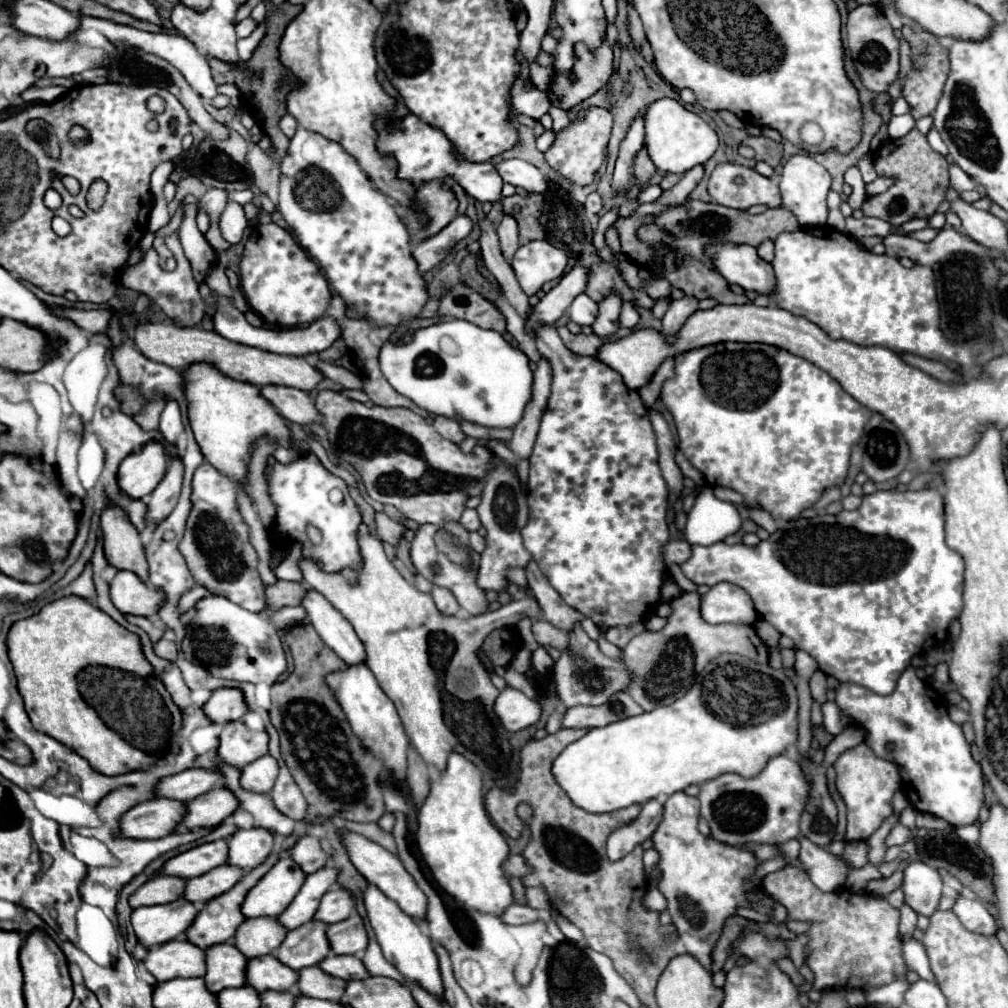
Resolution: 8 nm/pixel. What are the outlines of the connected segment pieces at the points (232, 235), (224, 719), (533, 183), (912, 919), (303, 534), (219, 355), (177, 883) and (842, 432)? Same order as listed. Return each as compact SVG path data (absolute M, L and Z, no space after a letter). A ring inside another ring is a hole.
M229 201L223 215L221 215L221 221L219 221L219 229L221 229L221 235L223 239L229 243L229 245L235 245L241 241L243 237L243 231L247 227L247 219L243 215L243 207Z
M217 689L213 691L211 699L203 705L203 713L215 725L239 721L247 713L243 693L239 689Z
M507 159L495 163L495 169L499 177L505 183L511 183L515 187L523 187L527 191L545 193L547 191L547 179L539 173L539 169L527 161L521 159Z
M903 905L901 907L901 923L899 923L899 929L901 929L899 933L901 933L903 941L909 941L913 937L915 925L917 925L917 913L911 907Z
M313 453L289 465L275 463L275 469L269 479L269 495L271 495L273 505L277 507L277 521L273 525L273 531L277 535L281 537L289 535L291 539L301 541L303 555L317 559L325 571L339 571L343 567L359 567L361 557L359 557L355 531L357 531L357 525L361 523L361 513L355 507L353 499L349 497L345 481L331 475ZM333 489L339 489L343 493L341 503L333 503L329 499ZM307 525L315 525L321 531L323 541L319 545L313 545L309 541Z
M141 321L135 325L135 329L129 331L129 335L135 341L135 349L141 351L147 359L155 363L165 363L173 369L185 369L195 361L207 361L207 363L215 363L215 367L223 375L233 377L237 381L247 381L257 387L273 383L273 385L295 387L301 391L311 391L321 381L321 373L315 367L311 367L303 357L289 357L289 355L279 355L257 347L241 345L221 337L215 331L205 331L201 327L181 327L177 323Z
M155 877L149 879L145 885L141 885L131 897L129 905L131 909L137 909L141 905L161 905L161 903L173 903L183 895L185 879L179 877Z
M717 343L717 345L707 345L701 349L693 349L693 351L677 355L675 357L675 375L663 383L661 399L663 399L665 407L673 413L681 453L687 457L687 461L699 473L703 473L705 481L709 481L707 485L711 485L711 487L719 485L719 487L727 487L727 489L737 491L743 497L747 509L765 509L773 515L775 521L797 519L803 509L813 507L819 501L821 493L827 487L841 485L845 481L847 469L849 469L851 449L859 443L859 437L863 435L863 427L871 417L871 409L867 409L859 401L855 401L849 393L845 393L843 387L829 373L825 373L823 369L819 369L817 365L813 365L807 359L801 359L797 355L791 355L785 349L765 345L765 343Z

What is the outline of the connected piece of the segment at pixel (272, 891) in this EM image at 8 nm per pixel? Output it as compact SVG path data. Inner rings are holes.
M281 857L269 873L265 873L253 889L249 889L241 913L253 917L277 917L293 901L305 881L305 873L289 859Z

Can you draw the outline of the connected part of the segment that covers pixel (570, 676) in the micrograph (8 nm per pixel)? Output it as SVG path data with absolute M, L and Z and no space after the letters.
M575 623L569 633L569 647L563 649L561 657L553 665L553 679L559 703L565 707L577 707L577 705L605 705L611 695L619 691L627 691L631 683L631 671L623 667L623 659L611 659L607 657L595 639L591 639L581 623Z

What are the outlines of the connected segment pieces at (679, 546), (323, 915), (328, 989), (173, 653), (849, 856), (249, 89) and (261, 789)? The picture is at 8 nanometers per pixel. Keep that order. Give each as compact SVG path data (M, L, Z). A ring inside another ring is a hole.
M667 543L663 545L663 561L667 567L681 565L691 557L691 545L689 543Z
M329 889L319 903L319 909L315 913L315 919L321 923L339 923L349 917L349 913L355 909L351 893L343 889Z
M315 965L315 967L305 967L303 971L299 971L297 989L299 989L301 995L307 995L307 997L327 999L327 1001L341 1001L343 999L345 981L325 975Z
M159 639L153 645L153 649L155 649L155 655L159 655L161 659L167 659L167 661L175 661L177 659L177 647L169 639Z
M847 841L843 859L849 861L853 867L863 867L867 863L867 861L863 861L863 841L851 841L851 843Z
M269 1L267 7L269 7L269 13L267 13L267 17L269 17L267 35L265 35L263 41L259 43L259 47L257 47L257 51L253 53L253 57L245 63L247 69L251 69L251 73L253 73L251 79L249 79L245 73L239 73L237 69L231 69L231 65L219 61L219 59L207 59L207 61L209 61L211 73L213 73L213 79L215 79L217 85L221 85L221 83L231 83L231 85L235 85L235 87L239 89L241 101L245 101L245 103L241 103L241 107L243 107L251 117L255 117L257 125L259 125L259 127L263 129L263 133L271 139L273 151L269 153L269 157L271 157L273 161L281 163L281 159L283 159L283 155L287 153L287 147L289 147L289 137L281 133L281 129L279 129L279 119L287 113L285 95L288 95L293 85L292 83L281 85L281 79L288 79L291 75L285 67L279 63L279 59L277 59L277 57L279 57L277 47L279 47L281 35L283 35L283 31L285 31L285 25L301 11L301 7L299 7L299 5L297 5L297 7L291 7L291 5L283 3L277 11L271 11L271 1Z
M263 755L257 761L249 763L241 771L241 787L249 793L267 793L271 791L277 777L277 761L271 755Z

